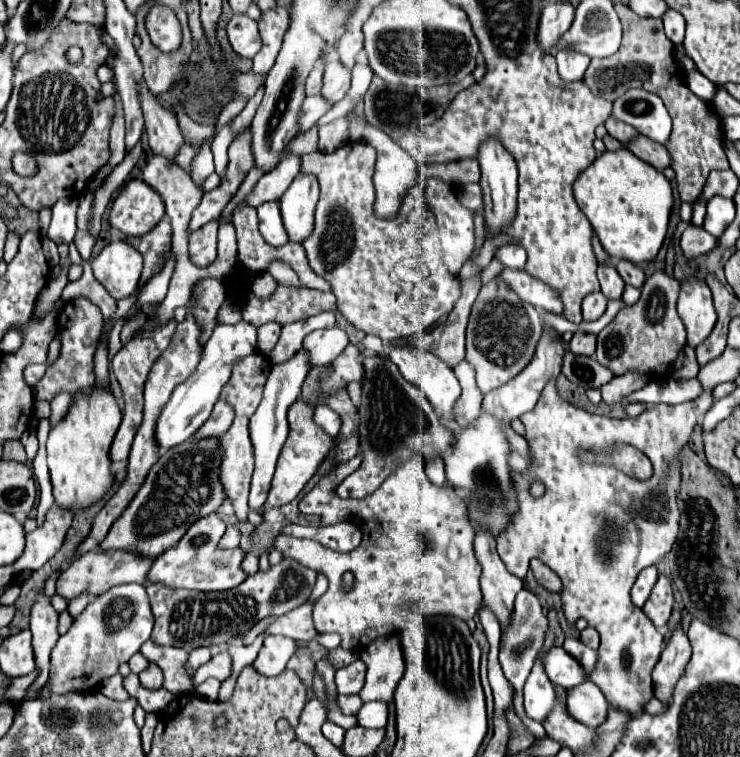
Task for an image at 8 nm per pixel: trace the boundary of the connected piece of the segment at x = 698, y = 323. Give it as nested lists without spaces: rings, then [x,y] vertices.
[[[697,277],[681,281],[677,311],[687,327],[687,343],[693,347],[703,343],[717,323],[711,291],[707,283]]]

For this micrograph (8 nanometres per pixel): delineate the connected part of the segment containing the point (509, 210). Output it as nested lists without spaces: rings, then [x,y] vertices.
[[[493,135],[481,141],[477,161],[481,167],[479,185],[485,191],[485,221],[491,233],[501,233],[501,225],[505,225],[505,221],[511,221],[517,209],[517,163],[511,157],[511,153],[505,151],[505,145],[501,143],[501,139]]]

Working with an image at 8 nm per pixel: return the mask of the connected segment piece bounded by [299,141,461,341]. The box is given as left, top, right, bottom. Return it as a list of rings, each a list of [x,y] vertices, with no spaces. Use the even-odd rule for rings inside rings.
[[[347,141],[333,153],[313,151],[301,155],[301,173],[315,175],[321,187],[321,197],[315,211],[315,231],[303,243],[311,269],[333,285],[337,297],[337,311],[357,329],[377,335],[383,341],[413,337],[431,325],[441,323],[451,313],[455,301],[461,297],[461,283],[453,277],[443,261],[429,261],[431,249],[443,249],[439,225],[433,213],[425,209],[419,195],[421,189],[405,197],[403,207],[393,219],[379,219],[373,215],[375,187],[373,187],[373,147],[361,141]]]

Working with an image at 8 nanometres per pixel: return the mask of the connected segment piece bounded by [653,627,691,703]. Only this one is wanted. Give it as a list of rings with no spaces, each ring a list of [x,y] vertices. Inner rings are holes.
[[[681,627],[675,629],[671,641],[661,653],[657,667],[653,669],[653,693],[659,701],[669,703],[677,681],[685,673],[685,665],[691,659],[691,645]]]

